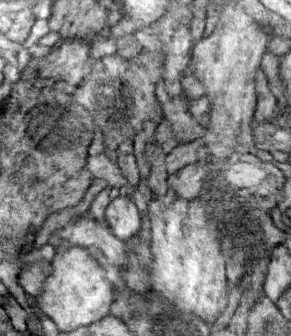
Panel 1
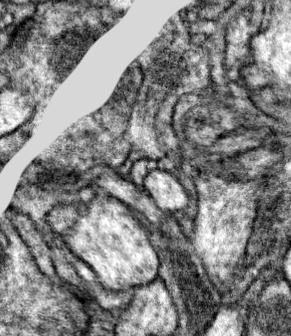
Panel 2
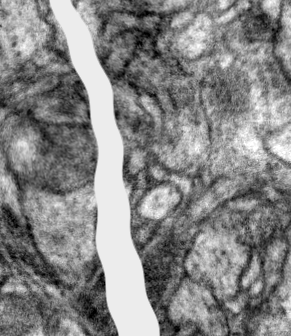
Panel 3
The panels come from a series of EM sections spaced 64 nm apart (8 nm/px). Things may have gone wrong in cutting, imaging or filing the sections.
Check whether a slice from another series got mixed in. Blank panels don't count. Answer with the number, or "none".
none

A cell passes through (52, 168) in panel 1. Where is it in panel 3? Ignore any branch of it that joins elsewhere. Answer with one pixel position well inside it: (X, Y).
(244, 99)

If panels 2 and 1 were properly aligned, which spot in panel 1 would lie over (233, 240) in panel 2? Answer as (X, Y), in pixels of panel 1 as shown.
(209, 268)

